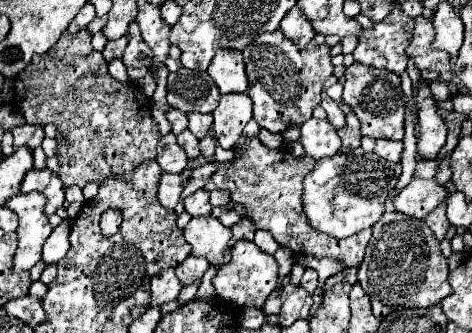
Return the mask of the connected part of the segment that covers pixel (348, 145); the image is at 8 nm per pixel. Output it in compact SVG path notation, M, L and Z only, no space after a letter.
M348 113L346 115L346 125L338 129L338 135L342 139L342 151L350 151L350 149L356 149L360 147L360 139L362 139L362 133L360 133L360 121L354 113Z

